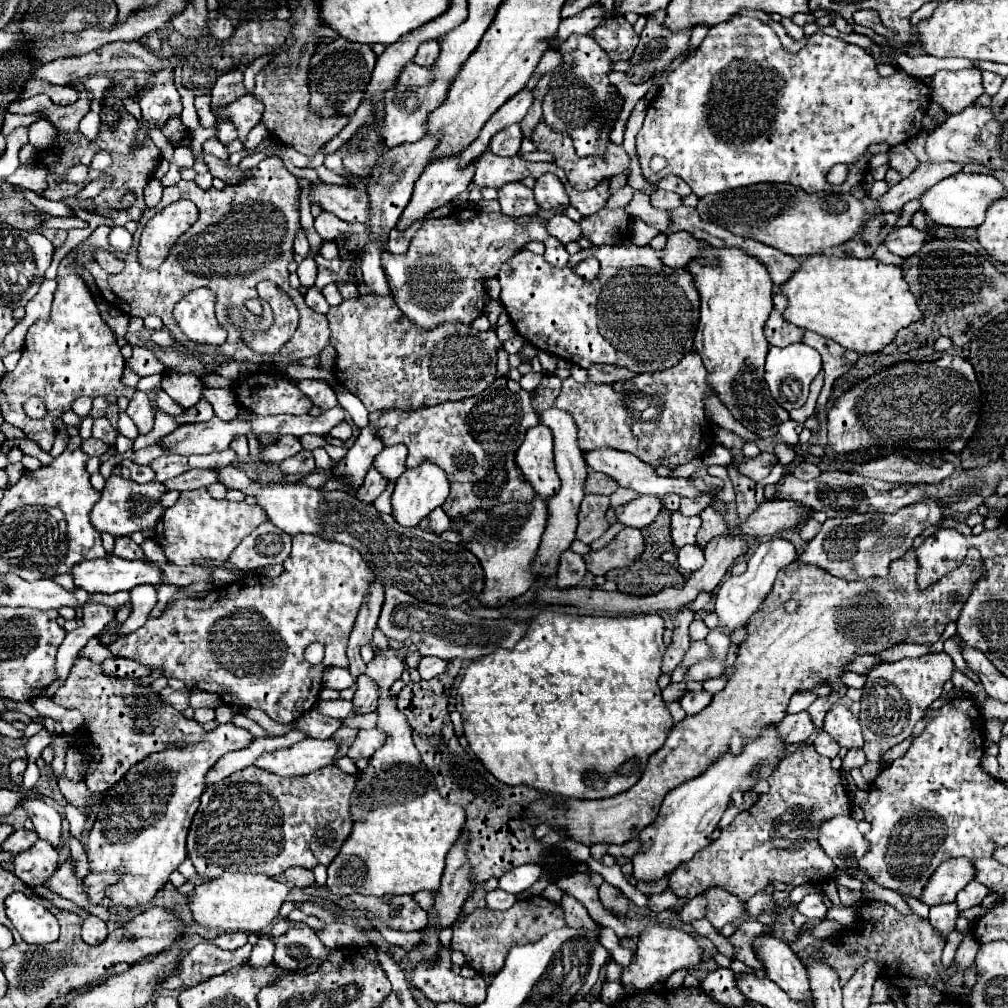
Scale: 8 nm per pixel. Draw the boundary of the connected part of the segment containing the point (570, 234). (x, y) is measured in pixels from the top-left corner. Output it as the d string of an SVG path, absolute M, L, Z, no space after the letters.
M552 216L548 220L548 232L550 236L558 238L562 244L570 244L570 242L578 242L582 238L582 230L576 222L572 222L566 216Z

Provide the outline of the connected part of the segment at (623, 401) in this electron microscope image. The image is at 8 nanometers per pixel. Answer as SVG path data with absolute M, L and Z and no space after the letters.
M688 352L674 368L662 370L662 372L648 372L638 374L632 384L582 384L578 388L578 382L572 378L564 380L562 392L556 398L556 406L566 410L578 428L578 446L580 450L592 450L600 446L612 446L622 452L630 452L642 462L658 468L658 466L670 466L676 468L680 464L688 464L694 458L700 458L712 444L714 444L714 432L710 432L710 424L704 414L702 398L712 392L706 386L706 368L702 364L702 358L696 352Z

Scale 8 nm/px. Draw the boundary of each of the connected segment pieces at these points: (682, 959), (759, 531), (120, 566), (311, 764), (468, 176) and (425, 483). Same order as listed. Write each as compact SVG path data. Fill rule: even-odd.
M652 922L642 934L632 962L622 970L620 982L622 986L632 986L636 990L648 990L650 986L668 978L678 968L694 968L700 962L702 962L702 950L698 948L696 940L690 934L678 928L664 928L660 922Z
M764 502L760 508L738 526L744 536L774 536L786 530L794 530L804 518L808 510L798 502Z
M108 556L104 560L82 560L72 568L74 586L88 594L102 592L114 594L120 590L132 590L138 584L160 584L160 570L142 560L122 560Z
M308 738L288 748L266 752L254 762L254 766L278 776L294 778L332 764L336 760L336 752L338 752L338 744L334 740Z
M458 156L442 158L442 160L430 162L430 164L424 168L422 176L416 180L412 200L410 200L408 208L404 208L404 212L402 212L402 216L400 216L398 224L396 224L396 230L398 230L398 232L408 230L412 224L424 220L426 214L430 214L432 210L436 210L436 208L440 208L440 206L452 202L456 196L460 196L460 194L468 188L468 184L472 182L474 168L476 168L476 164L470 164L470 166L466 166L466 168L460 168L460 166L458 166Z
M426 462L420 468L406 470L400 476L400 480L396 480L396 486L392 492L392 516L404 528L418 526L422 518L426 518L434 508L438 508L446 502L448 494L450 494L450 484L448 484L448 478L444 476L444 472L440 468L436 468L436 464Z

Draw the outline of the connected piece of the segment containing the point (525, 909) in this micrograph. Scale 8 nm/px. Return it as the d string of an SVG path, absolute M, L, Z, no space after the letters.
M532 896L532 898L518 900L512 908L508 908L504 912L480 908L476 912L468 914L464 922L456 922L452 926L454 936L452 936L450 948L460 950L466 958L466 964L470 968L474 968L476 972L480 972L484 976L498 974L500 968L504 966L506 954L512 946L528 944L528 942L532 942L532 938L540 940L550 930L564 928L564 926L566 926L566 920L564 920L564 910L560 904L554 904L554 902L546 900L544 896Z

